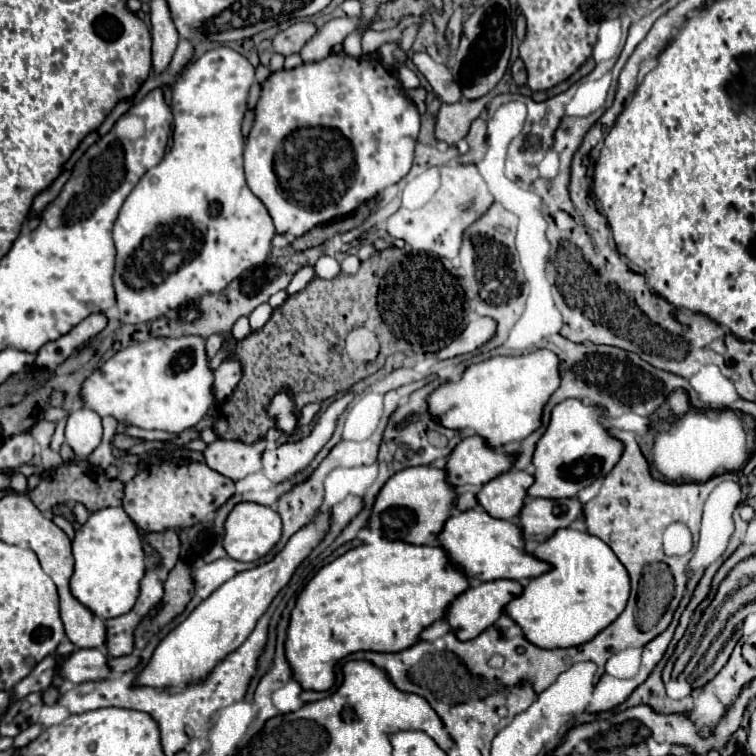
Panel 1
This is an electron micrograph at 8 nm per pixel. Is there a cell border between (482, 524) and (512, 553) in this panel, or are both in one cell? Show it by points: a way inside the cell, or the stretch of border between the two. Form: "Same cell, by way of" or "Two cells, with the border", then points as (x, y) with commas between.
Same cell, by way of (501, 554)

